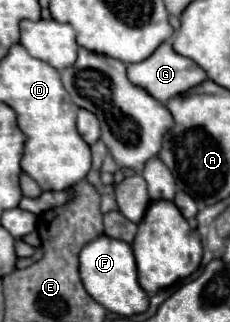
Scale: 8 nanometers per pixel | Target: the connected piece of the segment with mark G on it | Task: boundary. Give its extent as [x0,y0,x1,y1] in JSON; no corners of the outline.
[128,42,208,102]

